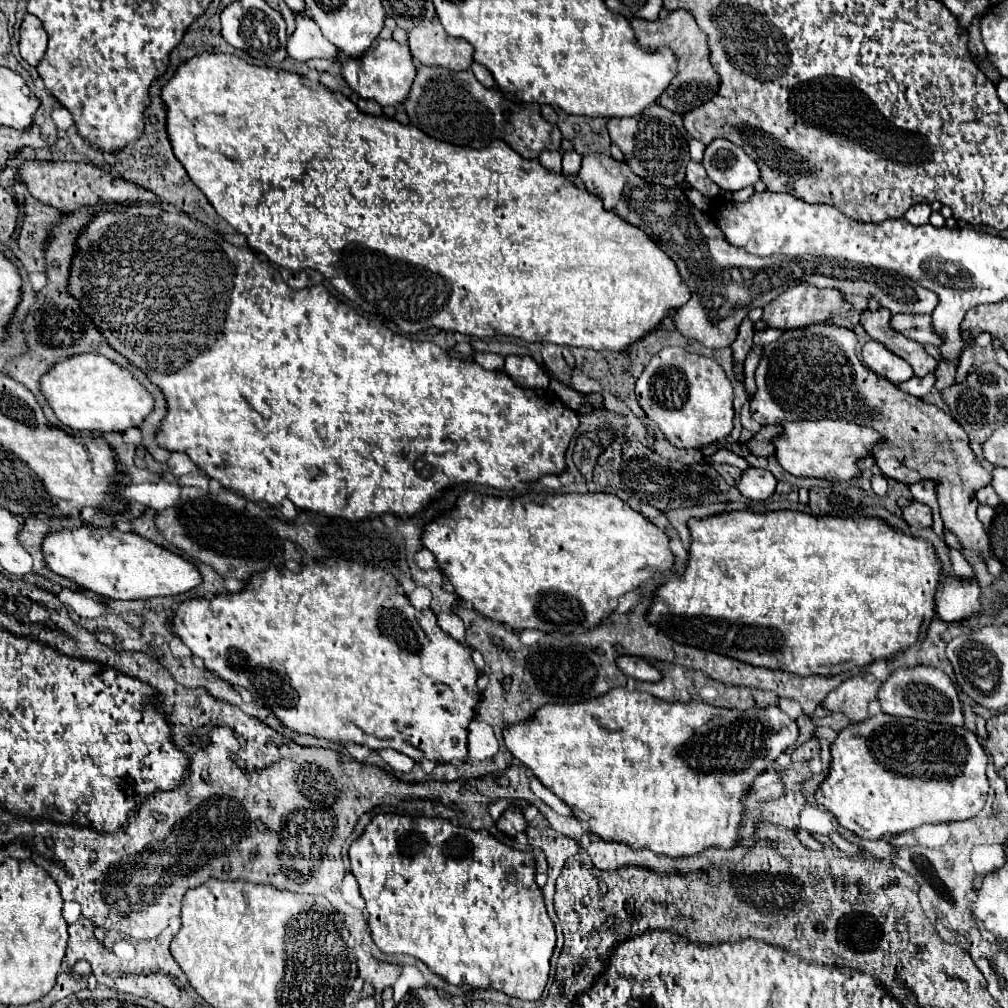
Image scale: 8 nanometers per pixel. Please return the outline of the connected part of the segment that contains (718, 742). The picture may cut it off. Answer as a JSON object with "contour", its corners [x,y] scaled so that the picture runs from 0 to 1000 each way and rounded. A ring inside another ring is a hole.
{"contour":[[[608,683],[596,692],[580,694],[576,698],[541,698],[529,714],[517,716],[513,720],[503,720],[499,730],[501,730],[501,740],[503,744],[519,758],[523,760],[539,780],[543,780],[547,786],[553,786],[553,790],[566,800],[568,808],[586,819],[586,825],[596,829],[598,833],[608,833],[608,835],[618,835],[628,843],[646,843],[654,849],[664,849],[664,851],[682,851],[682,849],[691,849],[697,847],[701,841],[713,841],[713,843],[725,843],[729,841],[733,821],[739,810],[739,800],[737,794],[745,784],[747,774],[757,768],[759,764],[765,762],[765,758],[777,748],[781,742],[789,738],[793,732],[793,722],[789,714],[785,714],[773,700],[759,700],[759,702],[745,702],[745,704],[725,704],[725,702],[713,702],[697,696],[662,696],[656,692],[650,692],[648,688],[636,687],[636,685],[618,685],[618,683]]]}

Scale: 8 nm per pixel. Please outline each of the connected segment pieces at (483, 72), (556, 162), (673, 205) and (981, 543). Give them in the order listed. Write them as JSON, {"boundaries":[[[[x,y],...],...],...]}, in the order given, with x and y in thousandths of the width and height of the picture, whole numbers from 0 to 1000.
{"boundaries":[[[[469,63],[467,65],[467,69],[471,71],[471,75],[473,75],[473,79],[477,81],[477,83],[481,83],[481,85],[485,85],[485,87],[493,87],[493,81],[489,79],[489,75],[487,75],[487,71],[481,67],[481,65],[477,65],[477,63]]],[[[545,149],[537,151],[535,159],[537,159],[537,161],[539,161],[539,165],[541,165],[541,167],[545,167],[545,169],[551,169],[551,171],[555,171],[555,169],[557,169],[557,153],[555,153],[553,149],[551,149],[551,151],[545,151]]],[[[582,153],[574,169],[580,187],[598,196],[600,208],[612,210],[618,218],[640,228],[652,244],[670,258],[678,278],[686,286],[686,298],[668,313],[672,327],[689,335],[701,345],[725,343],[731,335],[731,325],[743,308],[769,298],[779,286],[803,280],[811,286],[830,286],[836,292],[854,292],[882,306],[884,312],[924,312],[930,304],[930,294],[910,280],[882,270],[878,266],[862,266],[858,262],[842,262],[838,258],[799,258],[781,254],[753,256],[735,246],[727,246],[707,216],[691,208],[676,187],[656,187],[630,175],[626,167],[602,153]]],[[[828,321],[789,325],[759,343],[753,365],[749,367],[749,379],[753,393],[747,393],[745,411],[755,423],[777,421],[787,415],[838,415],[870,427],[878,435],[878,438],[866,446],[874,468],[900,482],[912,476],[928,478],[934,516],[938,524],[951,532],[955,552],[963,558],[969,569],[975,599],[979,601],[987,591],[993,591],[981,583],[987,573],[979,567],[975,554],[983,552],[983,542],[981,532],[969,514],[971,500],[967,494],[969,486],[983,478],[983,468],[979,468],[967,454],[961,444],[959,429],[941,411],[892,387],[886,379],[870,375],[850,355],[848,331]]]]}

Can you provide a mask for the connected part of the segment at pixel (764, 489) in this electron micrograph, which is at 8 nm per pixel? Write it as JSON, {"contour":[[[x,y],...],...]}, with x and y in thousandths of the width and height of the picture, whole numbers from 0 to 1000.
{"contour":[[[741,464],[731,480],[733,488],[745,496],[761,496],[769,488],[769,482],[769,472],[757,464]]]}

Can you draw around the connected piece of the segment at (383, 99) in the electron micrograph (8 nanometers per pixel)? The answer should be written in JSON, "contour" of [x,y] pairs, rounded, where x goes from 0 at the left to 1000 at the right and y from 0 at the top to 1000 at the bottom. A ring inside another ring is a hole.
{"contour":[[[374,38],[368,48],[356,58],[344,58],[338,62],[338,75],[348,89],[352,89],[362,99],[374,99],[378,105],[394,105],[400,103],[410,77],[414,73],[414,65],[408,58],[404,44],[394,44],[390,38]]]}

